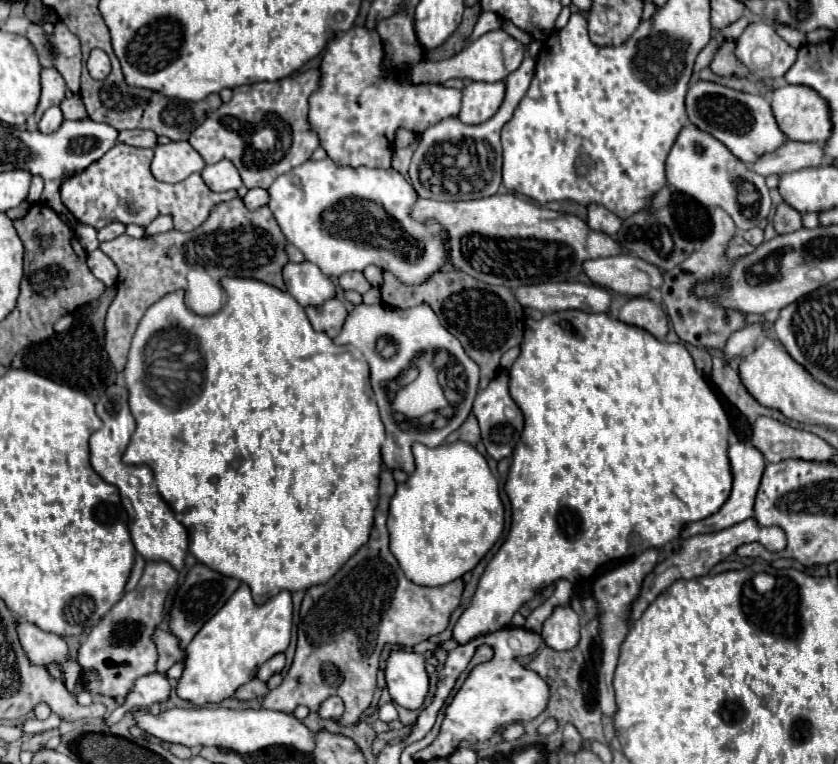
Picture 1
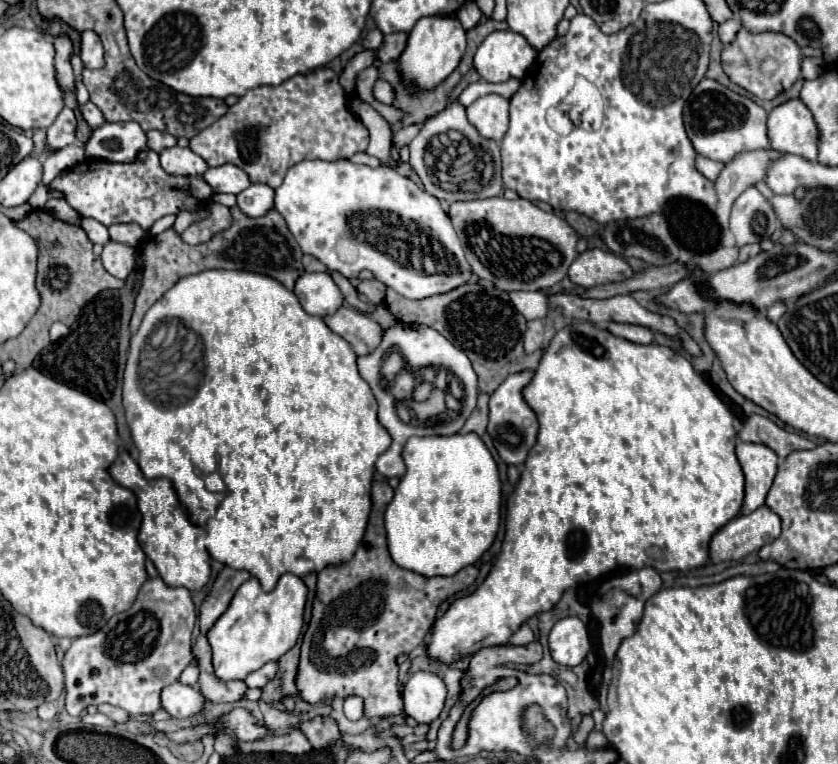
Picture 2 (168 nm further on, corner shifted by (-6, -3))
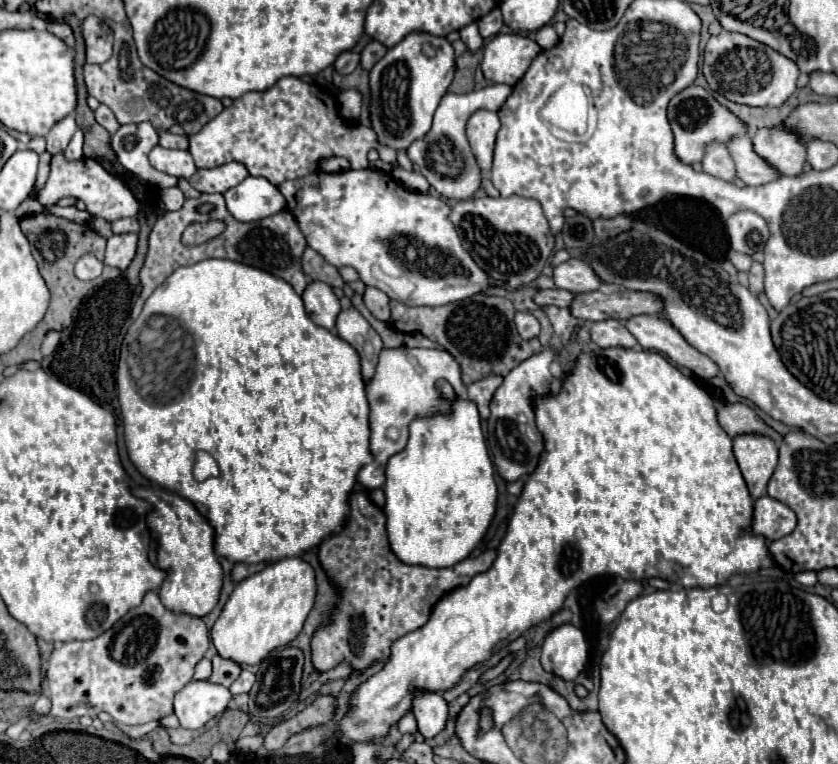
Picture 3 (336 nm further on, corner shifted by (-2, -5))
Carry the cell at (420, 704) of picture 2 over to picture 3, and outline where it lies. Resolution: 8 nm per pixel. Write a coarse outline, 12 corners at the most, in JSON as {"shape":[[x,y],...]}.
{"shape":[[417,692],[413,714],[419,732],[435,738],[449,708],[439,692]]}

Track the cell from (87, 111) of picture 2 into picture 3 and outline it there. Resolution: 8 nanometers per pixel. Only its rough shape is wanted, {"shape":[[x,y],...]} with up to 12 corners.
{"shape":[[107,106],[95,110],[95,120],[115,134],[119,122]]}

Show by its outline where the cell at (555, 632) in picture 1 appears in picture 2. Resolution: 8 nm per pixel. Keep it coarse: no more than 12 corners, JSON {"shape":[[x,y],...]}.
{"shape":[[575,616],[549,632],[559,664],[577,666],[590,648],[587,628]]}

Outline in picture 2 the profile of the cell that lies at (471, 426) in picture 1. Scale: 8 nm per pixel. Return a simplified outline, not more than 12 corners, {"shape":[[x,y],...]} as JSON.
{"shape":[[481,392],[477,408],[461,428],[461,434],[485,434],[487,428],[487,400]]}

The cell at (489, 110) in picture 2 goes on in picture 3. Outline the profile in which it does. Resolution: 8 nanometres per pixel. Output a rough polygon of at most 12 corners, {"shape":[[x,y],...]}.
{"shape":[[477,110],[467,138],[477,166],[491,172],[499,116]]}

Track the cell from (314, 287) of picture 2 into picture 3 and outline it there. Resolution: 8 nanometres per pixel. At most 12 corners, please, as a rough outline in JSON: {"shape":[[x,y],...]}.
{"shape":[[311,282],[301,298],[311,320],[335,334],[341,306],[331,286]]}

